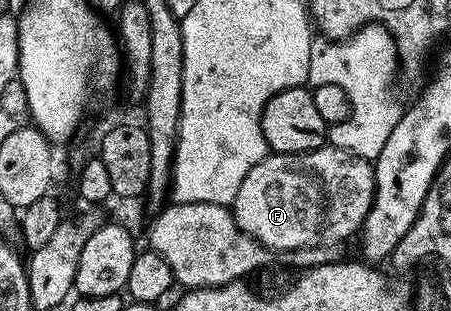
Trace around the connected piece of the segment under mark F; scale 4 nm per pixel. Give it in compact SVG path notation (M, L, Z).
M328 143L306 153L270 152L258 165L251 167L251 171L247 171L247 179L243 179L239 195L235 195L231 206L233 218L244 233L274 251L345 243L367 219L373 202L374 172L374 166L368 160Z

